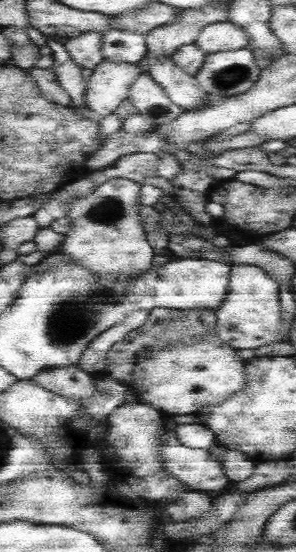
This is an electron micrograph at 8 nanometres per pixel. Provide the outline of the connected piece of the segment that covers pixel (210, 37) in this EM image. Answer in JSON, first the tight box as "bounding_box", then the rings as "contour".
{"bounding_box":[194,21,252,55],"contour":[[[232,21],[208,25],[200,37],[194,41],[200,49],[208,51],[208,55],[224,53],[224,51],[240,51],[252,47],[252,35]]]}

